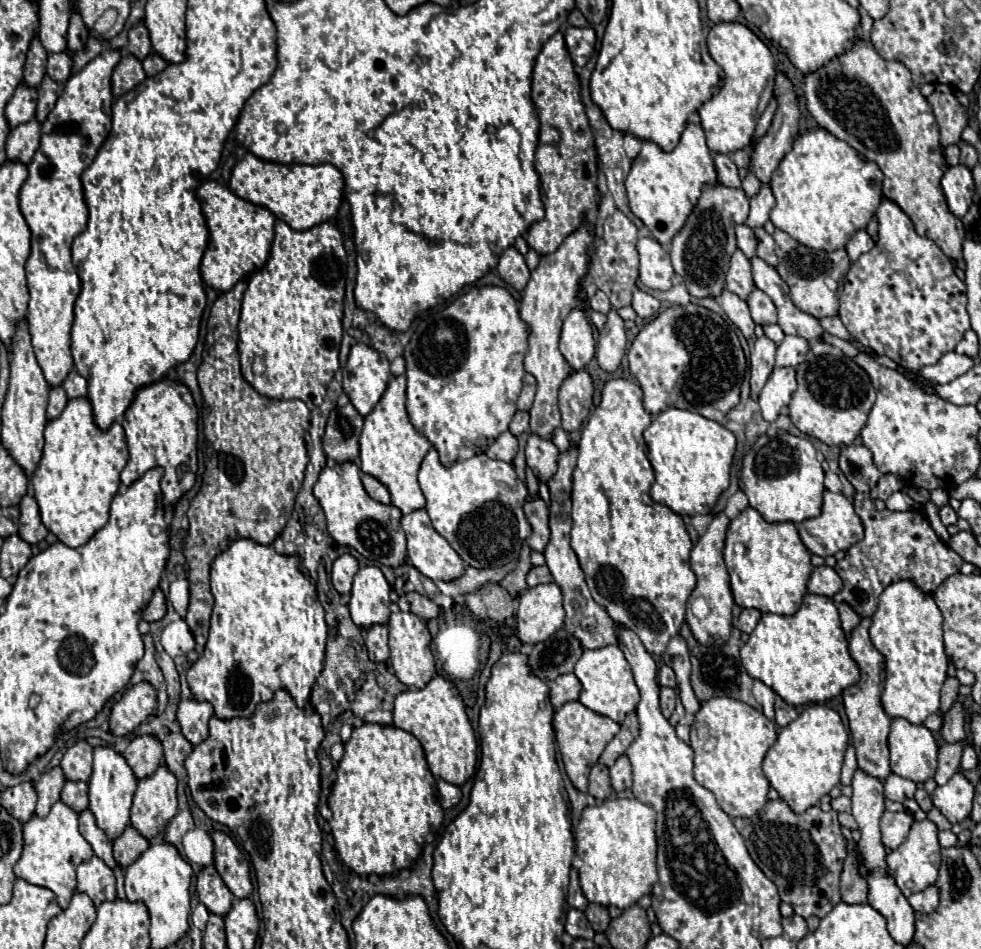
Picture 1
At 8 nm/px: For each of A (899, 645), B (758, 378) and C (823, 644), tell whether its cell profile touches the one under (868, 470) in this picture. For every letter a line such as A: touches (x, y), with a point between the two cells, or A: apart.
A: apart
B: apart
C: apart

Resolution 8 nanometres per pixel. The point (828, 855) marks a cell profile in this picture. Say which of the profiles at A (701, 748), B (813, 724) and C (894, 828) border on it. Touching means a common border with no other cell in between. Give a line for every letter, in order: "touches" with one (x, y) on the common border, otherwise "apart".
A: touches (753, 815)
B: touches (794, 810)
C: apart

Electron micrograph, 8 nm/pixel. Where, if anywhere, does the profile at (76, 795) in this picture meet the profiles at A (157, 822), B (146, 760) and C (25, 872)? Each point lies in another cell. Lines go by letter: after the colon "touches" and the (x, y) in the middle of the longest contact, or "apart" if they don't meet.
A: apart
B: apart
C: touches (69, 806)

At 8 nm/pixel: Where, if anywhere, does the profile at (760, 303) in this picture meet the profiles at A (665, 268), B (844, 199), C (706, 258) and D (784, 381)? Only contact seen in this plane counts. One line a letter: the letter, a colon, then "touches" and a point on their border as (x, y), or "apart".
A: apart
B: apart
C: apart
D: apart

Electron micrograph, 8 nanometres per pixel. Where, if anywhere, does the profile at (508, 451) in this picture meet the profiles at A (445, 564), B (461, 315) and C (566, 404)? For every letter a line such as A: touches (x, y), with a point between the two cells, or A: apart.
A: apart
B: touches (495, 440)
C: apart

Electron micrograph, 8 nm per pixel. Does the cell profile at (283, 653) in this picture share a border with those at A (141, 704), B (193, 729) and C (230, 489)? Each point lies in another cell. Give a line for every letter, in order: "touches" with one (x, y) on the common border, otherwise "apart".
A: apart
B: touches (205, 701)
C: touches (210, 586)

